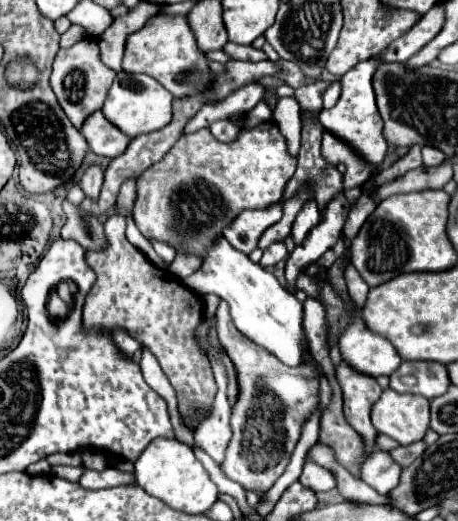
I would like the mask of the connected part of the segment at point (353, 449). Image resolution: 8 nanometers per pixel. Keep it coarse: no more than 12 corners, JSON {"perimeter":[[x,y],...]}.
{"perimeter":[[333,373],[331,407],[319,441],[335,447],[339,463],[361,477],[365,443],[343,415],[343,395]]}

